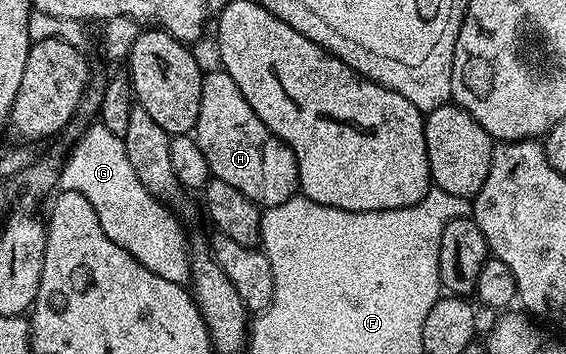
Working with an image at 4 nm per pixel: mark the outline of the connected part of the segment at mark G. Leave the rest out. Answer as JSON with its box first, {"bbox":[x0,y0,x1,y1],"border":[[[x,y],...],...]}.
{"bbox":[59,121,190,284],"border":[[[98,121],[89,123],[92,124],[73,145],[68,160],[59,164],[59,190],[82,193],[82,197],[90,201],[94,213],[98,213],[102,233],[106,233],[114,245],[126,249],[126,253],[150,269],[150,273],[158,273],[158,277],[166,277],[166,281],[171,283],[187,284],[190,279],[190,250],[179,221],[161,200],[149,193],[142,181],[138,181],[138,173],[134,173],[130,166],[123,138],[110,133],[106,125]]]}

